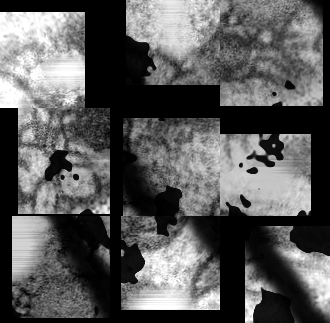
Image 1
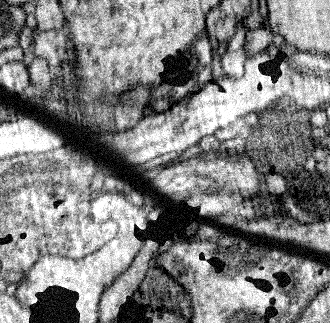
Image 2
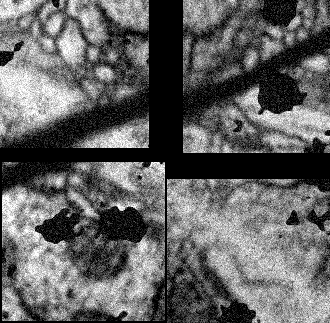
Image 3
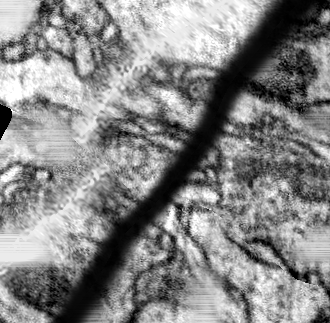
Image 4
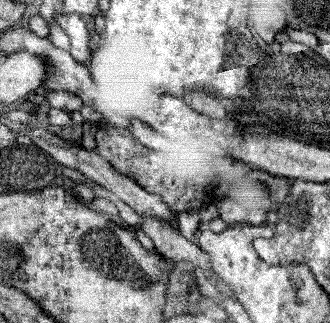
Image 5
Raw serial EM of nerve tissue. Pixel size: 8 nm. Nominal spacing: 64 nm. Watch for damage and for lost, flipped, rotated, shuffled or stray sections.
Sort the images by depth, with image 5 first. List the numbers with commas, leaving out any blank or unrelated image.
5, 4, 2, 1, 3

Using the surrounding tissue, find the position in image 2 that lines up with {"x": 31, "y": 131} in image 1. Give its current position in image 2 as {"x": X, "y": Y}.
{"x": 56, "y": 24}

